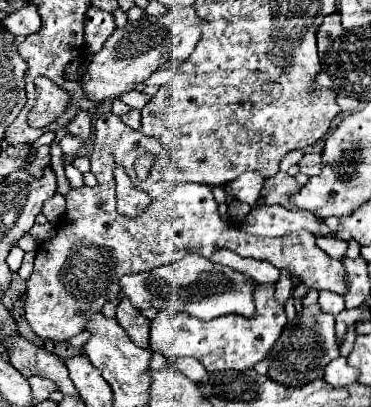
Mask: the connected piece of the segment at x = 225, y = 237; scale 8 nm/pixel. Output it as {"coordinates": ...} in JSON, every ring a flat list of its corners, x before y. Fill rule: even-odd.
{"coordinates":[[107,112,101,114,95,122,95,140,93,140,93,154,91,154,91,172,99,180,95,188,83,186,73,192,69,192,67,198,67,210,63,220,59,222,57,236,41,242,37,256,35,256,35,270,33,276,27,282,27,300,25,300,25,318,35,332,35,336,43,340,55,340,55,342,67,342,75,334,83,330,85,320,79,316,79,310,101,310,105,302,119,298,119,278,125,274,139,274,151,268,157,268,161,264,173,264,179,262,187,254,199,254,203,258,211,258,215,250,227,248,237,252,239,256,249,256,255,260,267,260,279,270,287,268,293,276,301,276,303,284,313,290,329,290,335,294,347,292,347,272,341,264,341,260,333,260,329,254,325,254,317,244,315,238,309,232,293,232,291,236,283,238,257,238,247,232,243,232,237,224,229,220,221,220,217,212,217,202,211,194,211,186,207,184,195,184,195,182,183,182,183,184,171,184,171,154,165,150,161,142,155,138,145,136,143,132,131,130,125,126,115,114],[139,152,153,152,155,162,146,181,140,181,134,171,134,162,139,157],[117,164,124,167,132,166,132,181,135,187,149,194,153,201,143,214,129,218,117,212,115,208,115,176,113,170]]}

